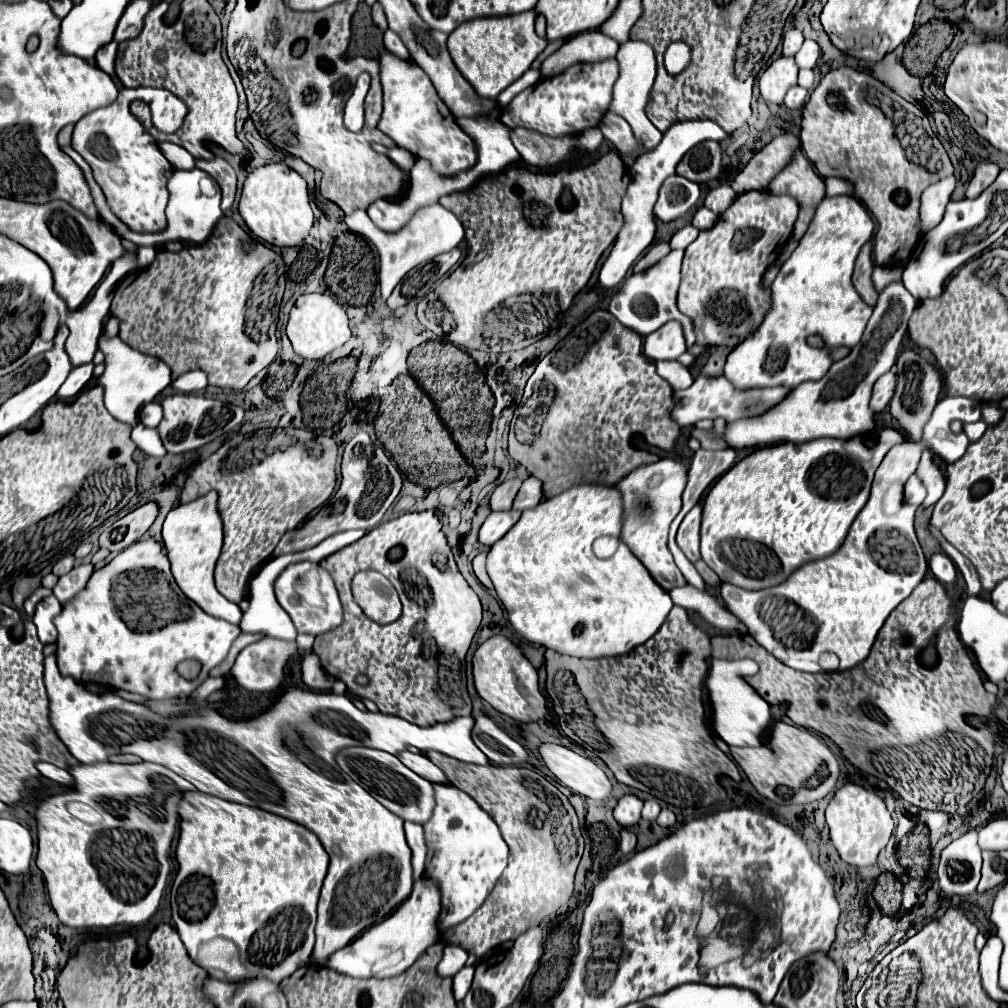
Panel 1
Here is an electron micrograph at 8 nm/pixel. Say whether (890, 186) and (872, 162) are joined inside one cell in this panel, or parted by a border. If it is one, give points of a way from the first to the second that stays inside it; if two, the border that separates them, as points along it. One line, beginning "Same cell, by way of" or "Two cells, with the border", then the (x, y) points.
Same cell, by way of (880, 174)

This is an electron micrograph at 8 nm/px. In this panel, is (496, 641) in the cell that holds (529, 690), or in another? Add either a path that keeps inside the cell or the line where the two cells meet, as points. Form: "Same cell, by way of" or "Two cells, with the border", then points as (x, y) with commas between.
Same cell, by way of (530, 688), (524, 681), (511, 649)

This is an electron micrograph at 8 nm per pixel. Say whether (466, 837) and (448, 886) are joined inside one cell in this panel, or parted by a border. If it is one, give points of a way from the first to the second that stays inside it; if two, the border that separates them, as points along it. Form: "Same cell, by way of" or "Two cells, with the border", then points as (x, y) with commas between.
Same cell, by way of (457, 862)

